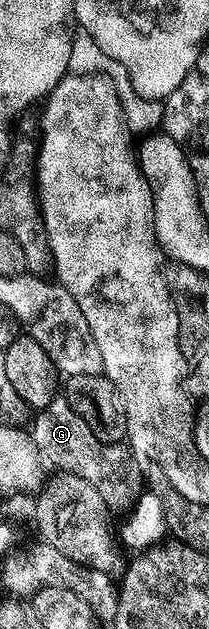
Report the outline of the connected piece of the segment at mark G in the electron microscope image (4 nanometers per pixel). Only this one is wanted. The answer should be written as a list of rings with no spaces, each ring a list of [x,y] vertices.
[[[62,395],[55,396],[53,401],[33,414],[33,425],[32,436],[36,447],[55,470],[88,479],[115,514],[122,515],[134,508],[144,492],[144,469],[142,473],[138,466],[139,458],[129,444],[96,439],[96,435],[92,435],[92,427],[88,427],[88,423],[72,411]]]

